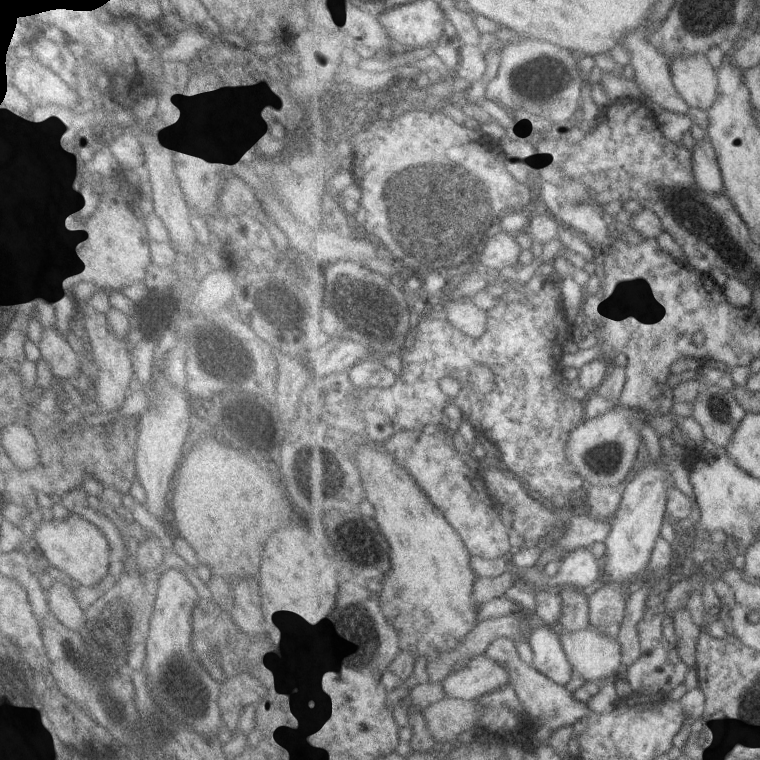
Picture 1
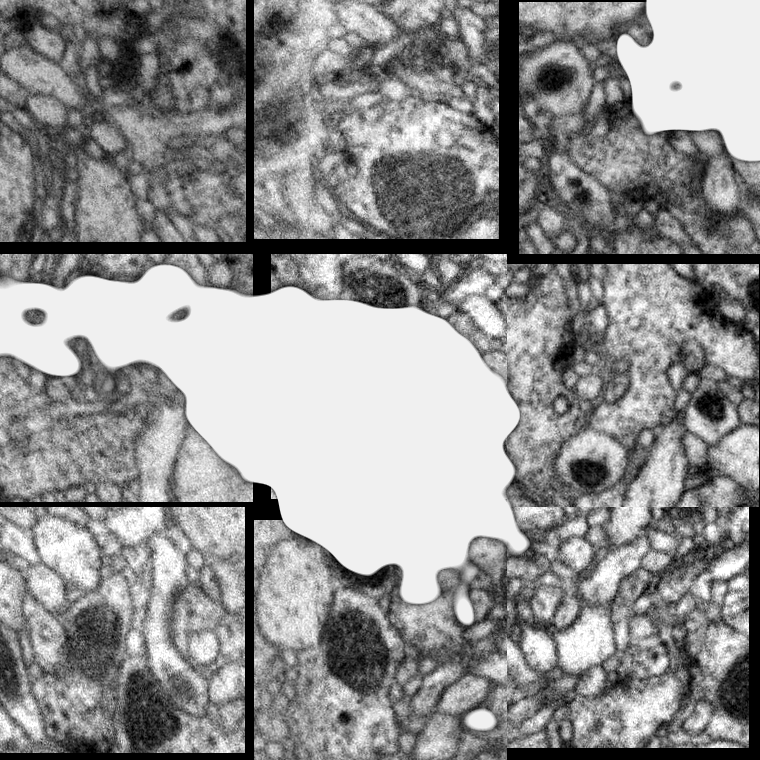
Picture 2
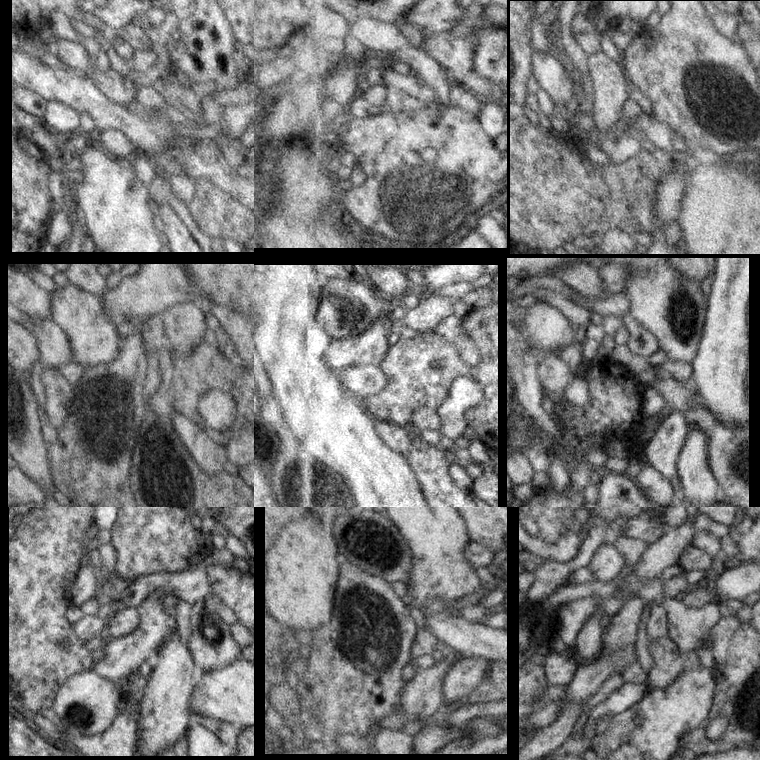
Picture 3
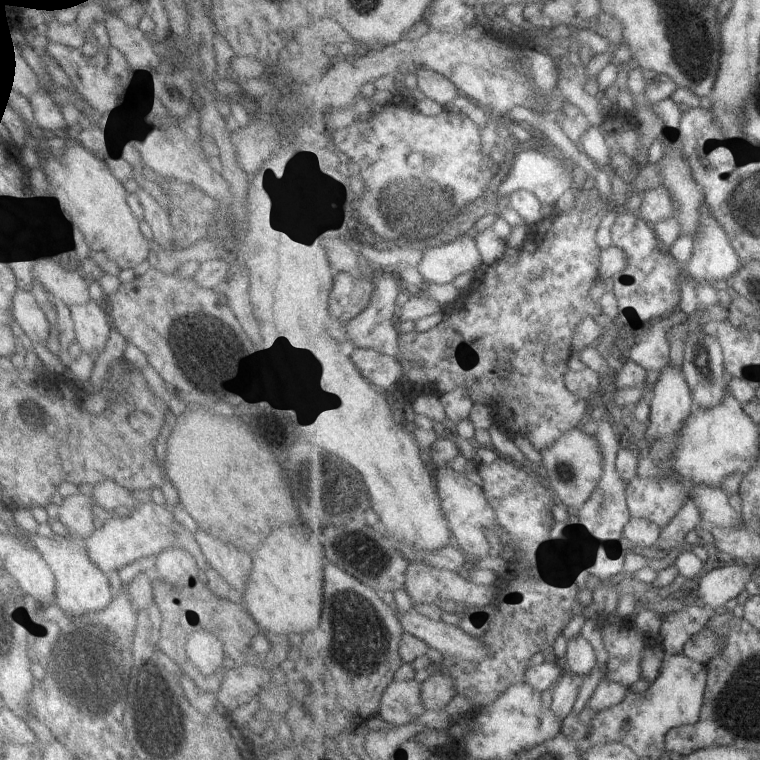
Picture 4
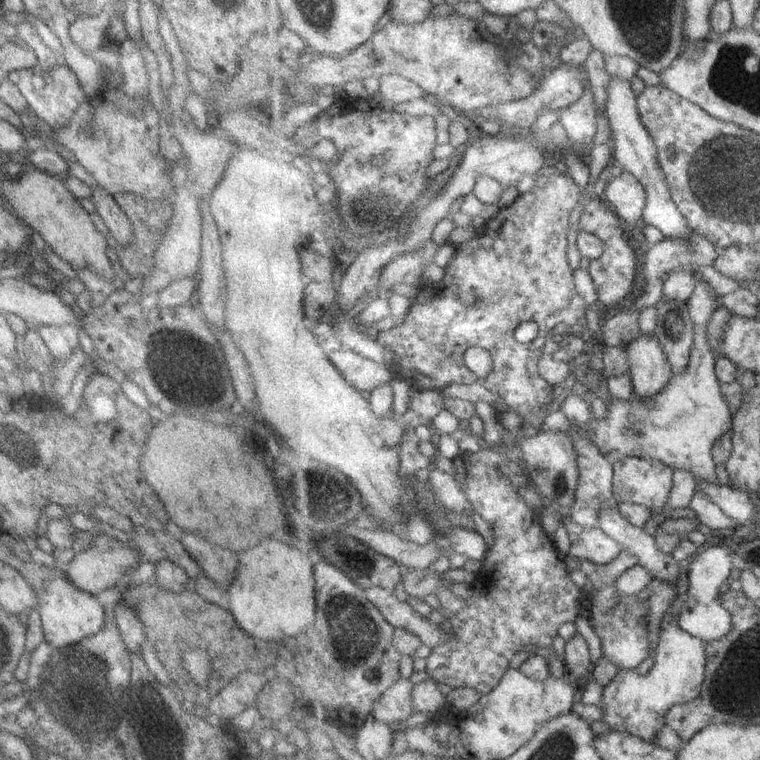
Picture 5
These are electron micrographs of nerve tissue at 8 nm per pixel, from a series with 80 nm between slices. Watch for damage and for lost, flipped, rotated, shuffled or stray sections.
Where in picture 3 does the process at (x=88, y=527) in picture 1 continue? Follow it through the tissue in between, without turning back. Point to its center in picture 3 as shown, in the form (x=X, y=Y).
(x=94, y=338)

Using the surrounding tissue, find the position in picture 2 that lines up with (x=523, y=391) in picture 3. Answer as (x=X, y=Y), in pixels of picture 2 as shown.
(x=547, y=135)

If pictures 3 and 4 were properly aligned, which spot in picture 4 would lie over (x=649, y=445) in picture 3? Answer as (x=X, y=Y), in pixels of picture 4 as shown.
(x=661, y=187)

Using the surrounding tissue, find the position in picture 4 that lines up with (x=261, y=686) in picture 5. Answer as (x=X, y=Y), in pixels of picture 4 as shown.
(x=262, y=676)

